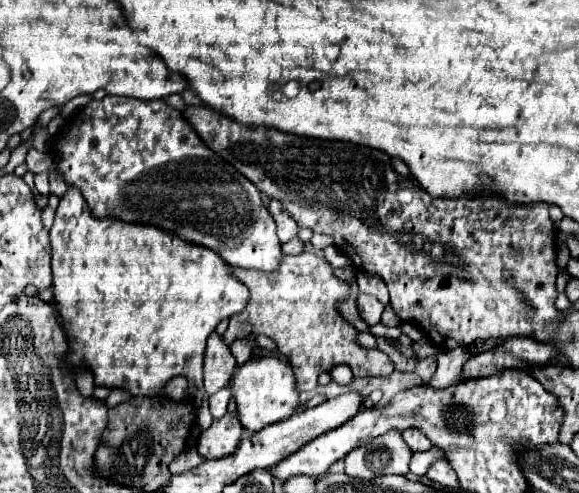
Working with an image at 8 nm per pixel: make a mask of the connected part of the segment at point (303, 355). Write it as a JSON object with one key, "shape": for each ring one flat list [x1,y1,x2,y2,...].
{"shape":[[302,252,298,256,282,256,282,262,278,270,272,272,260,272,260,270,244,270,244,268,234,268,232,276,238,278,242,284,248,286,250,290,250,300,246,308,230,318,230,326,224,334,224,342,232,344,234,340,248,338,250,334,266,334,276,342,276,348,282,356,288,358,292,364,294,376,296,376,296,390,298,392,310,392,316,388,316,378,322,372,330,372,336,364,348,364,352,368,354,376,388,376,392,374,392,360,380,352,380,350,366,350,356,344,356,328,348,324,338,312,336,312,336,300,344,296,350,288,348,282,336,280,332,266,310,252]]}

